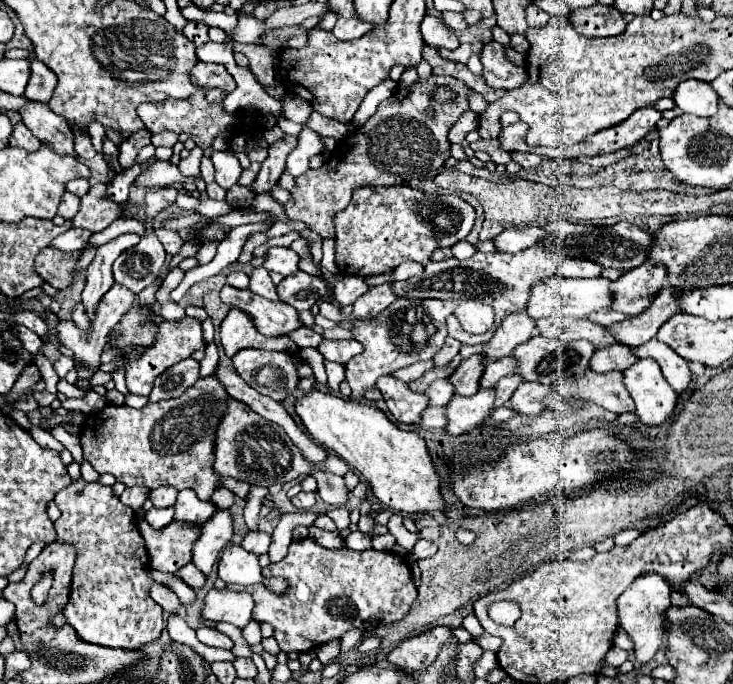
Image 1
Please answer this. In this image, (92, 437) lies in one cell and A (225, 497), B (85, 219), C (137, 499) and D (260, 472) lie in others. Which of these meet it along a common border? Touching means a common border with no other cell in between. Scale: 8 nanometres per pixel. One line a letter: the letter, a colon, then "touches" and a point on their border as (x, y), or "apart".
A: touches (229, 489)
B: apart
C: touches (142, 485)
D: touches (214, 450)

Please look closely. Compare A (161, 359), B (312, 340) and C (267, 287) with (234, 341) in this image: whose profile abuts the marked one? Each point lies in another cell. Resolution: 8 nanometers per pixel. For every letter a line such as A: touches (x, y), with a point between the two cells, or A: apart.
A: apart
B: touches (294, 341)
C: apart

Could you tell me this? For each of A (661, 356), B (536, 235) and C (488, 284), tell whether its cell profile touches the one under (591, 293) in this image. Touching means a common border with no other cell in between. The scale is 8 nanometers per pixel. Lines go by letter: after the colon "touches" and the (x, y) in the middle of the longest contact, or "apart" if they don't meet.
A: apart
B: apart
C: touches (537, 284)

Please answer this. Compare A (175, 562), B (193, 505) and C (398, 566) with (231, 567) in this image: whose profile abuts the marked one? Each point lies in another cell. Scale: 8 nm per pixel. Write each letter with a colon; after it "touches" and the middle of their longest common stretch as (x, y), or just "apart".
A: apart
B: apart
C: touches (249, 584)

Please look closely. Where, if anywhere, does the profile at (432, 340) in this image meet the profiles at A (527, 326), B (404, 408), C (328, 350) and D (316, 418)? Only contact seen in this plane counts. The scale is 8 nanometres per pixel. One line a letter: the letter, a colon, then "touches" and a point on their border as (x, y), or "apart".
A: apart
B: touches (381, 376)
C: touches (358, 353)
D: touches (358, 401)

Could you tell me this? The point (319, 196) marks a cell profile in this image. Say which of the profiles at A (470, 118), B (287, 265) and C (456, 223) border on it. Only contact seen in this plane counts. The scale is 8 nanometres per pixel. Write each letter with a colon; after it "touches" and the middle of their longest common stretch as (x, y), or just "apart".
A: touches (453, 125)
B: apart
C: touches (352, 195)

